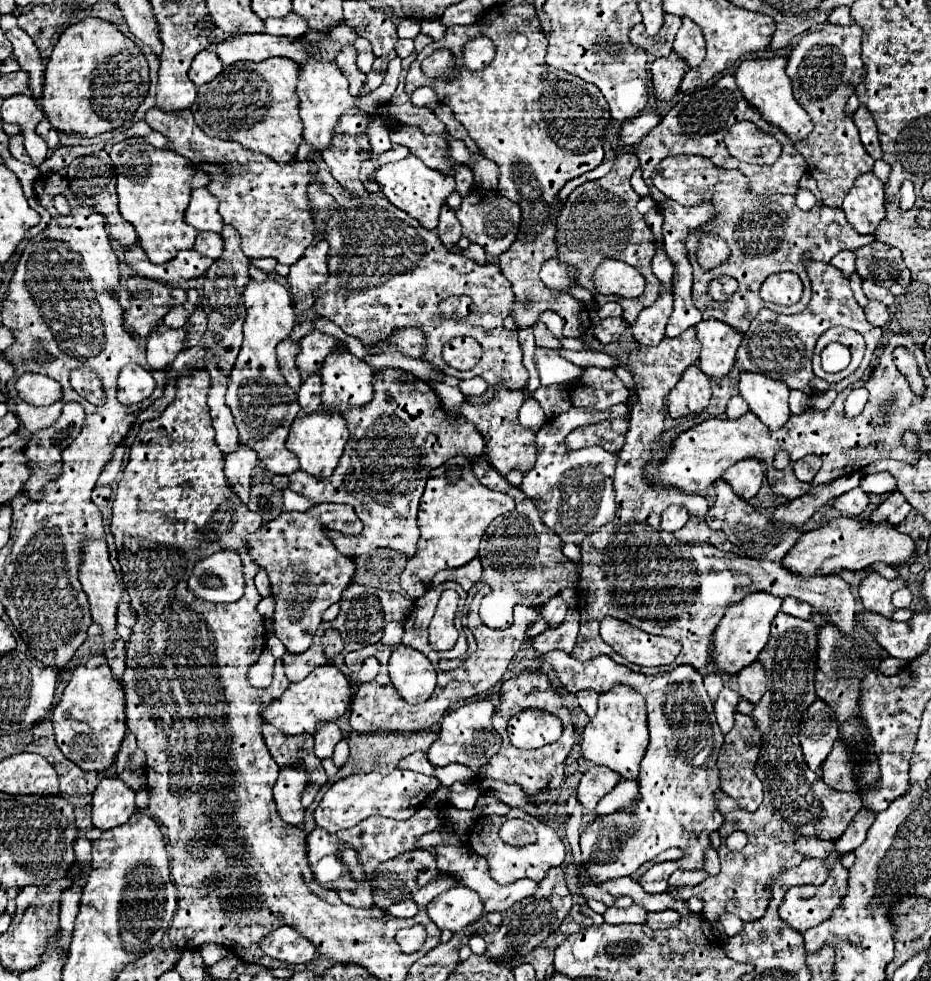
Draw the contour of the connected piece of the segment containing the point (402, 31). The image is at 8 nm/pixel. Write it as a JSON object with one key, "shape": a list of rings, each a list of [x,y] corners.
{"shape":[[[405,17],[397,29],[399,37],[407,37],[407,39],[415,39],[421,31],[421,25],[417,19],[411,19],[411,17]]]}

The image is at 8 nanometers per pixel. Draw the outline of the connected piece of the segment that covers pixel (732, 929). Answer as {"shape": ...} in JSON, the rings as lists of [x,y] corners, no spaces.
{"shape":[[[725,915],[725,917],[721,917],[721,925],[724,928],[726,935],[731,937],[742,931],[743,921],[736,915]]]}

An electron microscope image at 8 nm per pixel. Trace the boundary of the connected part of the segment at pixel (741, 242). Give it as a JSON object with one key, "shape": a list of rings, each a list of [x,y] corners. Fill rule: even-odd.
{"shape":[[[677,155],[677,157],[667,157],[663,159],[657,169],[653,171],[653,185],[667,195],[669,199],[681,203],[681,205],[697,205],[705,199],[713,199],[715,207],[717,207],[717,217],[713,221],[709,221],[707,225],[703,225],[703,233],[717,233],[719,237],[725,239],[725,243],[729,245],[729,257],[725,263],[721,263],[717,269],[705,271],[699,263],[697,263],[697,255],[691,259],[693,265],[693,303],[695,307],[703,313],[703,319],[717,319],[717,321],[725,321],[727,325],[735,327],[737,331],[745,333],[749,329],[749,323],[753,321],[753,317],[757,315],[759,309],[768,308],[779,314],[792,315],[803,311],[809,301],[811,301],[811,281],[805,273],[805,257],[809,259],[821,259],[819,255],[823,255],[823,261],[829,261],[831,257],[835,257],[839,251],[855,250],[875,241],[875,235],[867,235],[863,237],[861,233],[857,233],[845,219],[845,213],[841,209],[829,209],[825,205],[815,205],[809,211],[801,211],[795,205],[795,195],[751,195],[747,193],[747,179],[745,175],[741,175],[737,169],[721,169],[717,165],[713,165],[713,161],[709,157],[701,157],[701,155]],[[779,271],[793,271],[801,277],[805,289],[803,289],[803,297],[797,305],[784,307],[773,303],[763,301],[759,297],[759,289],[761,283],[765,281],[765,277],[779,273]],[[719,275],[731,275],[737,279],[739,289],[735,291],[735,295],[727,301],[727,303],[717,303],[707,295],[707,285],[711,279],[719,277]]]}

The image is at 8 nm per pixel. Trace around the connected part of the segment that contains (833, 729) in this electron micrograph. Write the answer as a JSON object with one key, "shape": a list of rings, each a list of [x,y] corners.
{"shape":[[[817,699],[803,715],[799,727],[799,741],[805,755],[805,763],[811,771],[817,771],[825,757],[829,755],[835,739],[839,737],[837,719],[833,717],[829,705]]]}

